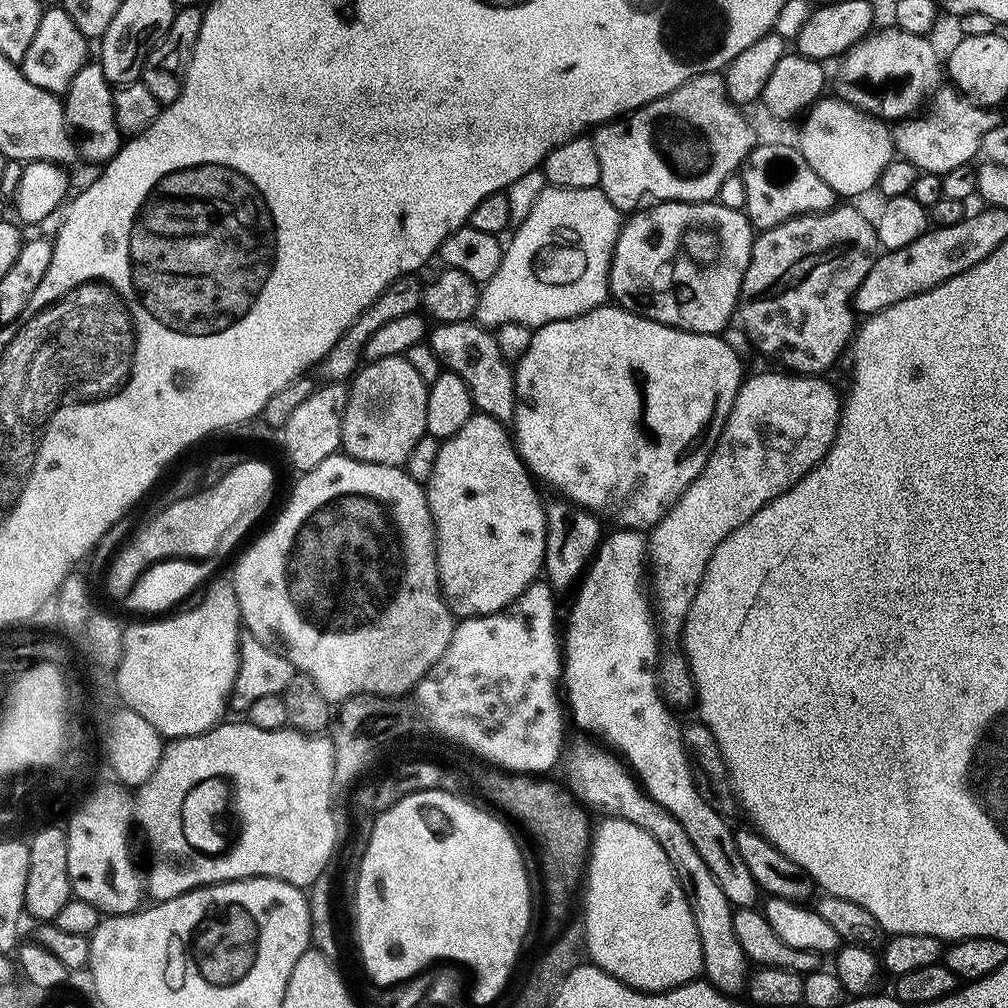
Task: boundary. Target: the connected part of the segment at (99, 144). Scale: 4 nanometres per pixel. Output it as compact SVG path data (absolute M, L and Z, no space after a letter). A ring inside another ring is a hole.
M89 62L74 74L68 91L63 97L64 115L67 116L69 125L80 131L78 135L78 152L81 157L93 160L97 166L103 165L112 159L120 150L122 131L114 114L112 101L112 84L110 84L100 68L99 63Z

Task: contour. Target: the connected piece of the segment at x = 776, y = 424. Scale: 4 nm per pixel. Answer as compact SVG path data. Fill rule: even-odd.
M772 370L776 372L760 372L757 376L752 376L743 381L740 385L740 389L738 390L738 394L734 398L734 402L732 403L732 409L730 410L730 414L726 418L726 422L724 423L724 429L720 432L720 437L716 440L716 447L712 449L712 453L708 455L708 461L706 462L706 466L697 474L696 477L690 482L690 486L686 486L686 490L683 492L682 495L678 499L676 499L675 504L672 505L672 509L668 511L661 518L660 521L656 523L656 527L651 529L650 535L647 537L646 543L648 545L648 554L650 557L650 592L651 595L654 597L654 608L655 611L658 613L658 624L659 627L662 629L663 635L665 637L668 636L676 636L678 637L685 631L685 621L688 619L688 612L692 609L692 603L694 602L694 598L696 597L696 591L698 590L698 586L702 582L702 578L704 577L704 571L706 570L706 566L710 562L710 558L714 554L714 550L718 550L718 546L724 539L727 538L734 530L738 530L738 526L742 526L746 523L750 518L754 518L754 514L758 514L761 512L763 508L770 504L774 498L778 498L784 492L790 491L791 488L795 488L796 483L798 483L801 478L808 472L813 472L816 467L822 462L822 458L825 454L830 450L830 446L834 442L834 438L836 437L836 431L838 430L838 422L840 421L840 409L842 407L842 396L835 392L834 389L831 388L830 385L827 384L827 379L821 378L819 376L801 376L799 374L789 374L787 371L784 370Z

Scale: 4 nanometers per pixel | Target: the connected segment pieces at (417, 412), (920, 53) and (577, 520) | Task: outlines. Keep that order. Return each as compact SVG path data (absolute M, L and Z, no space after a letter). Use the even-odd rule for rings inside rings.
M407 355L369 360L352 376L346 410L342 414L343 451L367 464L405 463L414 446L426 435L428 385L418 378Z
M895 26L884 28L881 32L873 30L863 36L850 51L839 57L839 64L839 95L854 107L870 112L885 122L899 122L907 117L915 117L923 109L920 107L939 90L940 83L946 80L942 58L934 52L929 37L910 34Z
M552 498L556 500L543 501L544 525L546 526L546 542L544 543L543 575L553 589L568 588L579 581L591 565L597 548L600 546L602 531L600 532L601 517L593 516L591 512L579 508L570 500Z

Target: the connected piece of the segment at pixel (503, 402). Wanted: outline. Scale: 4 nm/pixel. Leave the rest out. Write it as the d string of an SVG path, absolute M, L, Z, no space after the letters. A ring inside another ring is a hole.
M475 322L462 324L437 323L435 327L436 329L433 327L430 332L430 343L434 354L447 371L458 374L462 378L462 382L466 382L466 386L472 395L473 405L479 411L481 408L486 415L500 420L496 422L511 421L516 414L516 374L513 365L503 357L502 352L499 350L495 335L489 329Z

